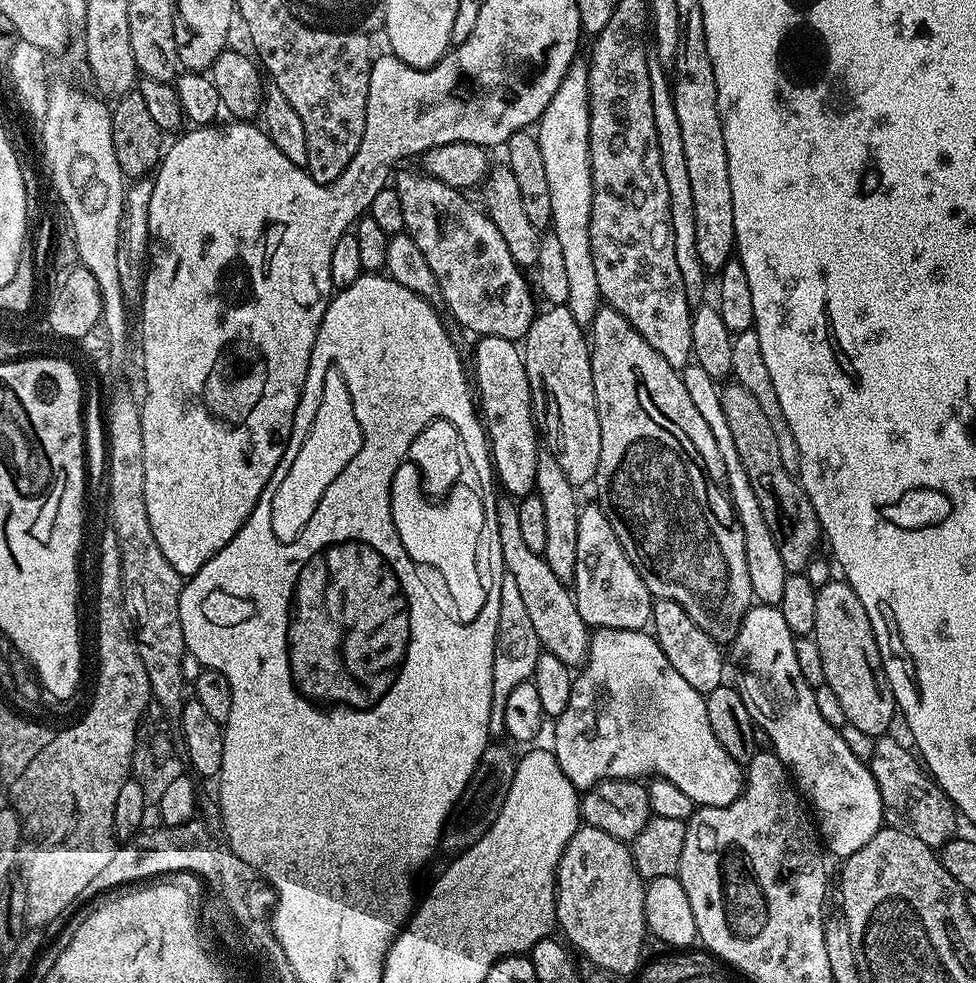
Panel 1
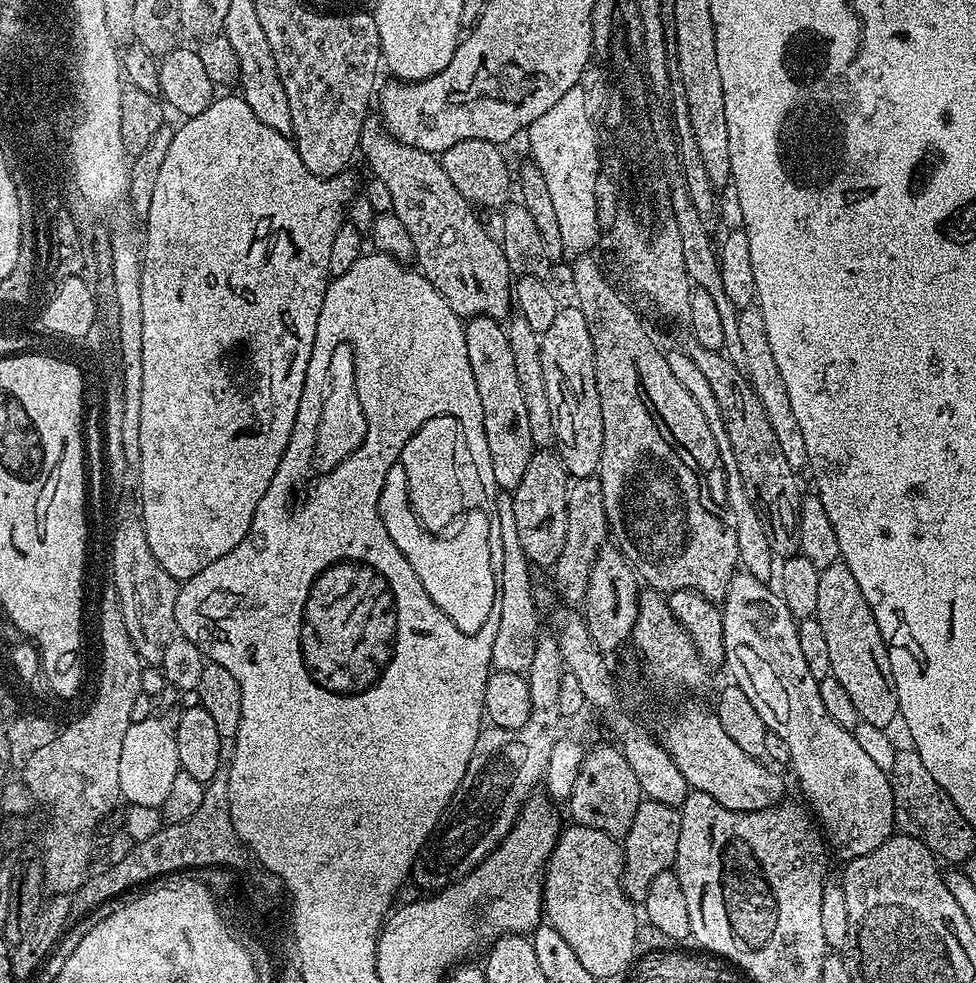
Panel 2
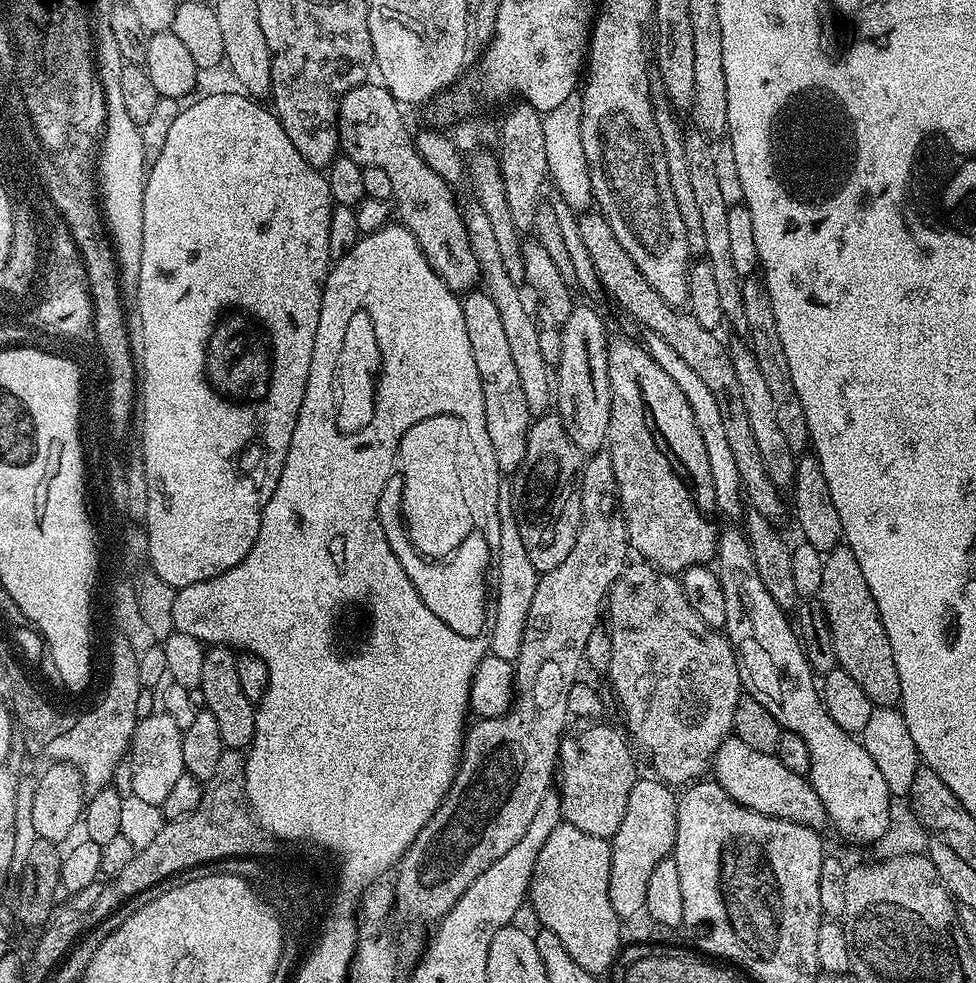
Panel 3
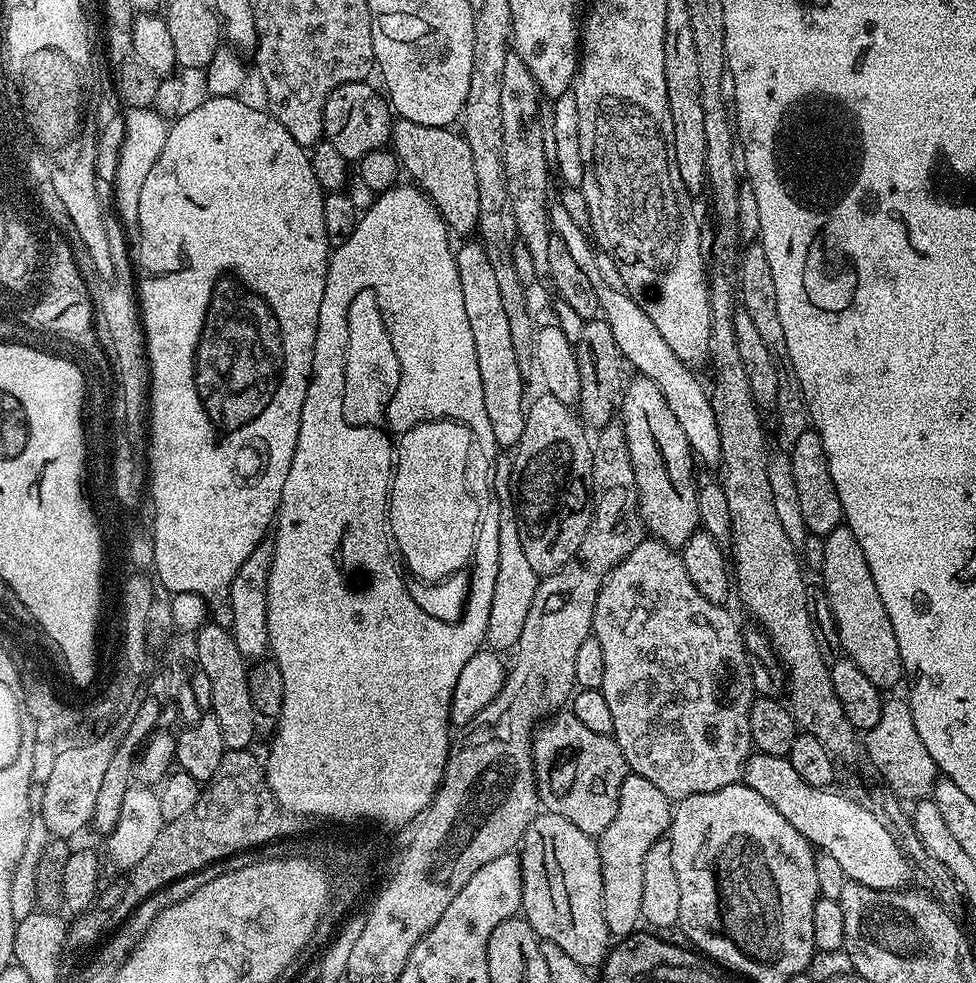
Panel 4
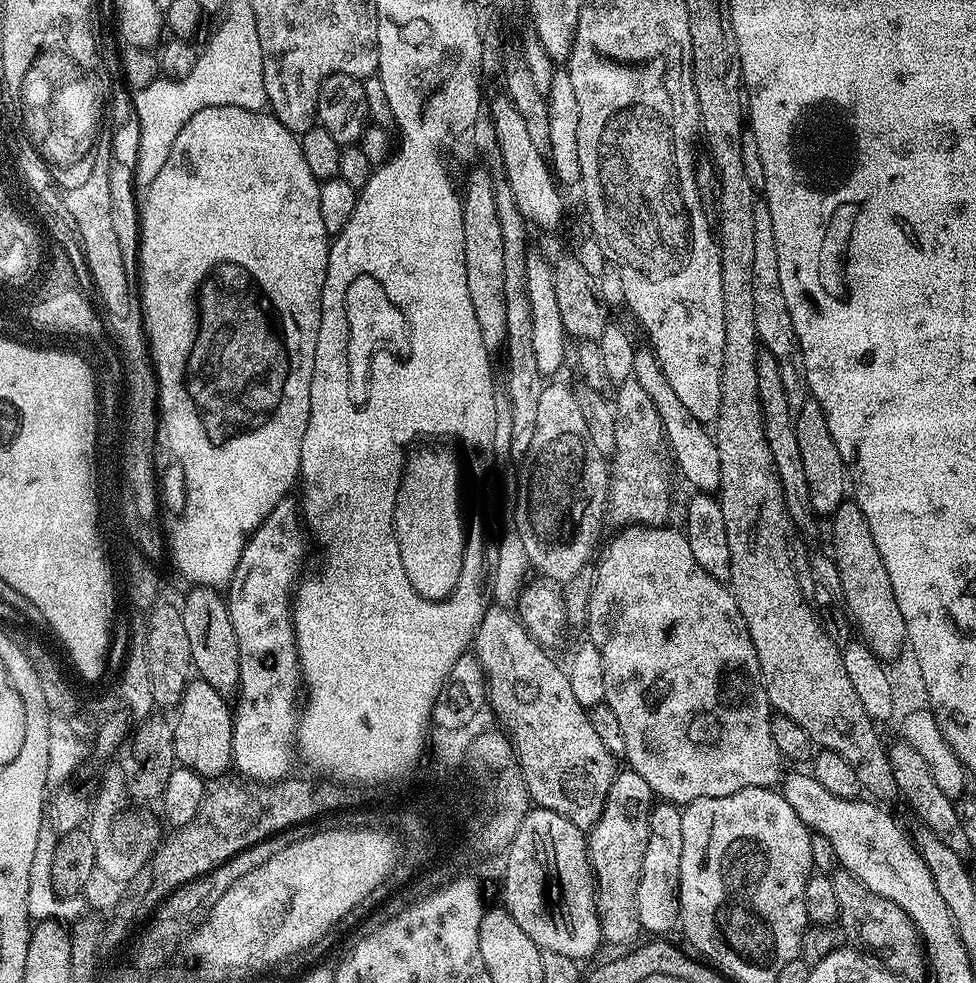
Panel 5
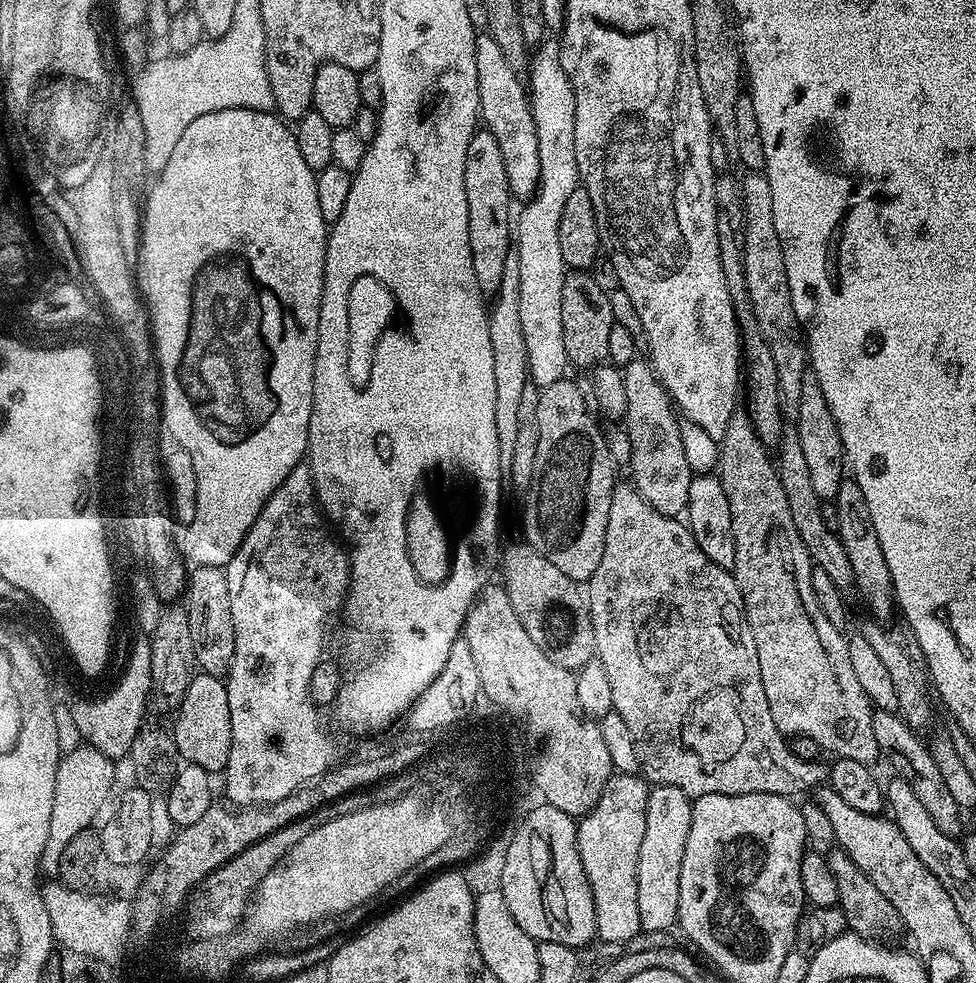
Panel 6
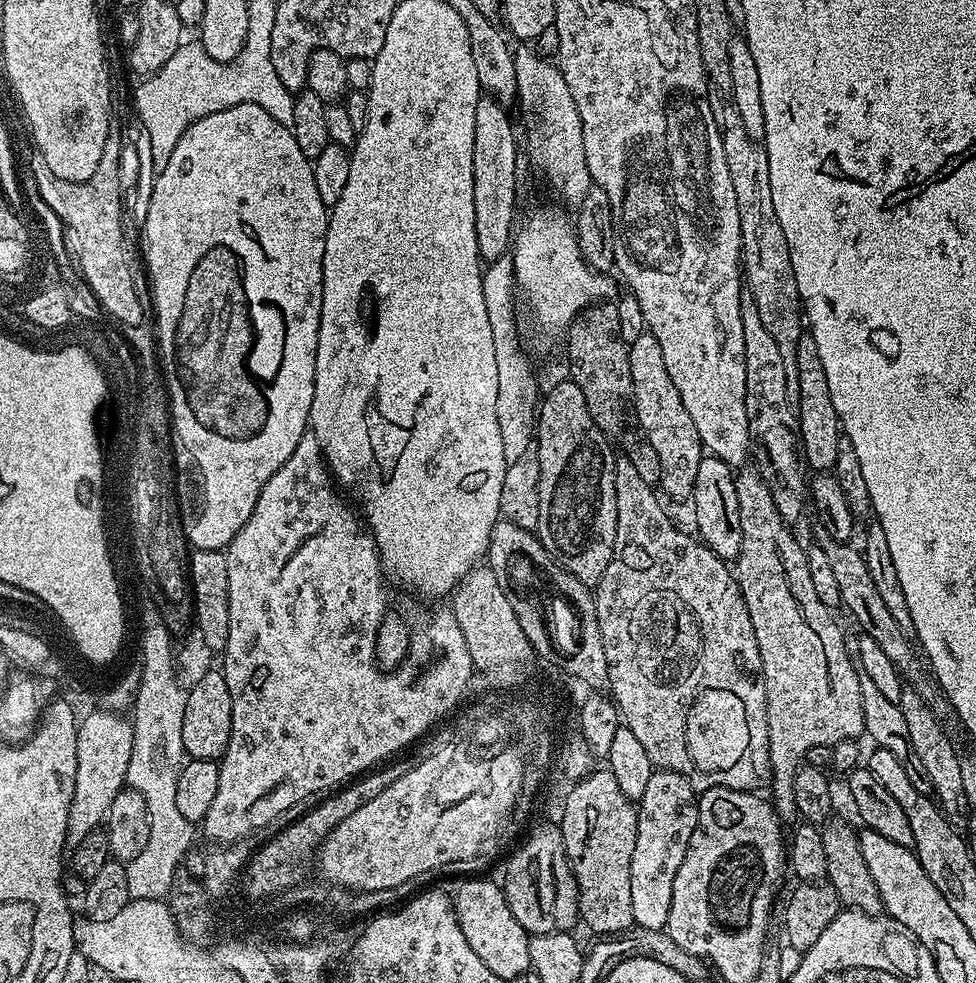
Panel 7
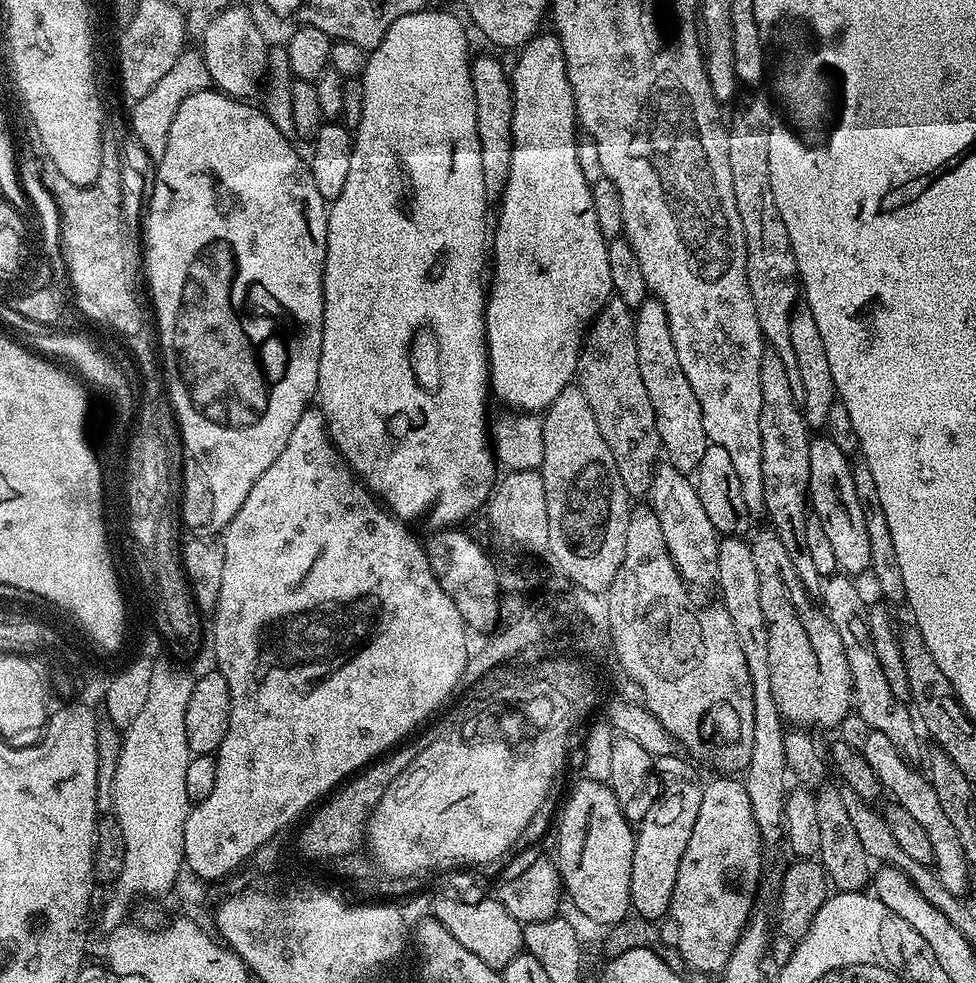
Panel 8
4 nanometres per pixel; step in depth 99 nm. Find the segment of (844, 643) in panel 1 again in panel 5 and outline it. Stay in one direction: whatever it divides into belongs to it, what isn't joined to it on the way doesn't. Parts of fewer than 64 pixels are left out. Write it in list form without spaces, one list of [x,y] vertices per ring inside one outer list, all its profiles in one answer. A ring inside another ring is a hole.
[[[852,498],[845,499],[838,506],[838,510],[830,518],[830,524],[830,556],[835,560],[841,576],[840,596],[843,607],[864,645],[879,660],[891,662],[900,651],[905,651],[908,631],[902,618],[902,610],[898,610],[898,598],[894,598],[894,590],[890,586],[890,574],[886,574],[886,566],[882,562],[882,554],[878,554],[878,546],[874,546],[874,534],[870,534],[870,526]]]

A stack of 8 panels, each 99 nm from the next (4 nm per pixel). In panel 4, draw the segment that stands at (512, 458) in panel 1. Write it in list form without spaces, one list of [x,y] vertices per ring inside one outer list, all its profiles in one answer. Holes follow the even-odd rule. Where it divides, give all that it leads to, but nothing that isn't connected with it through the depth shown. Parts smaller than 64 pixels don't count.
[[[464,242],[459,245],[456,252],[456,265],[458,266],[458,278],[462,282],[462,302],[466,306],[466,318],[470,321],[470,330],[474,334],[474,354],[478,354],[478,374],[482,374],[482,392],[486,398],[486,415],[490,418],[490,426],[494,430],[494,438],[496,439],[495,447],[500,450],[515,449],[517,442],[522,438],[522,430],[524,429],[524,414],[526,411],[526,399],[524,400],[524,376],[520,373],[522,362],[518,358],[518,354],[514,350],[514,342],[510,339],[510,321],[506,319],[506,309],[502,307],[502,293],[498,291],[498,281],[494,275],[494,270],[490,267],[490,258],[484,253],[484,245],[480,242],[476,244],[468,244],[472,242]]]

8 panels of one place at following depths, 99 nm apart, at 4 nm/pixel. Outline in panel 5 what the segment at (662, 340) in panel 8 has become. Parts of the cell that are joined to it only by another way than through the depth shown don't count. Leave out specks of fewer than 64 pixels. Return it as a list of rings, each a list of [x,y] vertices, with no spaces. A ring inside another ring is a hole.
[[[633,378],[626,379],[615,389],[614,411],[614,450],[610,455],[610,475],[608,477],[608,506],[606,520],[609,525],[617,524],[623,530],[629,526],[659,528],[667,525],[668,520],[668,472],[664,469],[664,456],[660,453],[666,444],[663,420],[658,416],[654,402],[638,386]]]

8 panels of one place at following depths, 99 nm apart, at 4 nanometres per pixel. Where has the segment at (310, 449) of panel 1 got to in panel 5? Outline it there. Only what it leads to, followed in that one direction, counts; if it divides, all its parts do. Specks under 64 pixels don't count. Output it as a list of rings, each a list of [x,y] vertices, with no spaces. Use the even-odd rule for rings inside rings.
[[[361,278],[350,282],[346,290],[343,321],[346,325],[346,380],[353,389],[364,388],[368,384],[376,352],[382,351],[387,344],[396,344],[405,339],[404,315],[398,306],[394,306],[394,302],[390,302],[390,294],[382,290],[382,282]]]

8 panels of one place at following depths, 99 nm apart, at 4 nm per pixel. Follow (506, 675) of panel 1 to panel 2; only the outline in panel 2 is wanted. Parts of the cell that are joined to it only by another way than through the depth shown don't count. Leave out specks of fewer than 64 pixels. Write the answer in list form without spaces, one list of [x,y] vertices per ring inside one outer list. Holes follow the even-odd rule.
[[[500,494],[496,500],[494,520],[498,525],[498,548],[504,551],[504,557],[498,560],[498,634],[494,634],[494,650],[492,651],[492,667],[497,672],[527,673],[530,662],[534,658],[536,642],[541,635],[539,630],[540,616],[536,613],[536,596],[532,593],[532,578],[528,574],[530,566],[526,554],[522,550],[522,542],[518,542],[518,526],[514,522],[514,506],[511,495]]]

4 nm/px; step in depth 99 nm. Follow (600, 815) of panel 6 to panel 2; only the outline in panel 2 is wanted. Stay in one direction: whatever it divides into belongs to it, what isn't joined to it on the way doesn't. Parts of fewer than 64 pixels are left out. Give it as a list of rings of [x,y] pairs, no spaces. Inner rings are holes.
[[[641,799],[638,810],[634,813],[634,822],[630,830],[622,837],[624,853],[624,872],[620,881],[624,892],[633,904],[643,905],[646,890],[650,890],[650,882],[658,878],[658,874],[669,871],[676,863],[678,854],[678,833],[682,830],[679,808],[671,808],[662,802]]]

